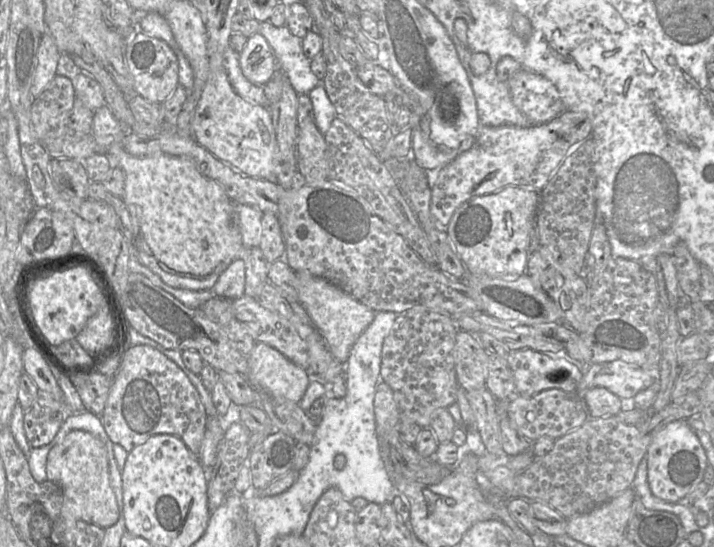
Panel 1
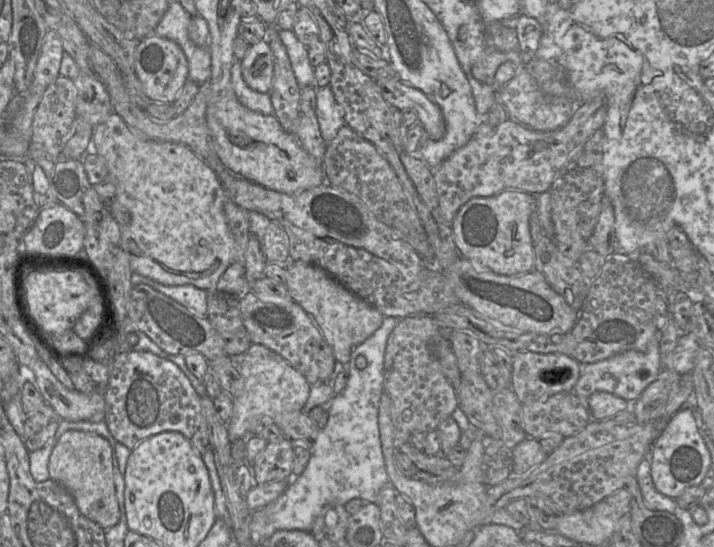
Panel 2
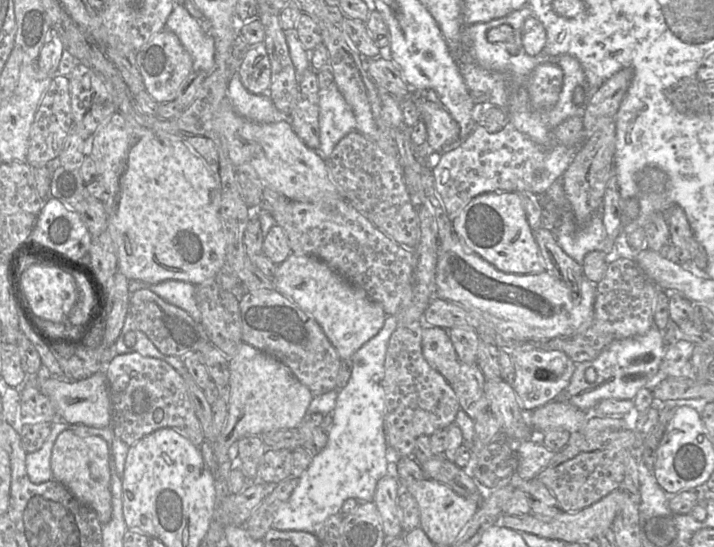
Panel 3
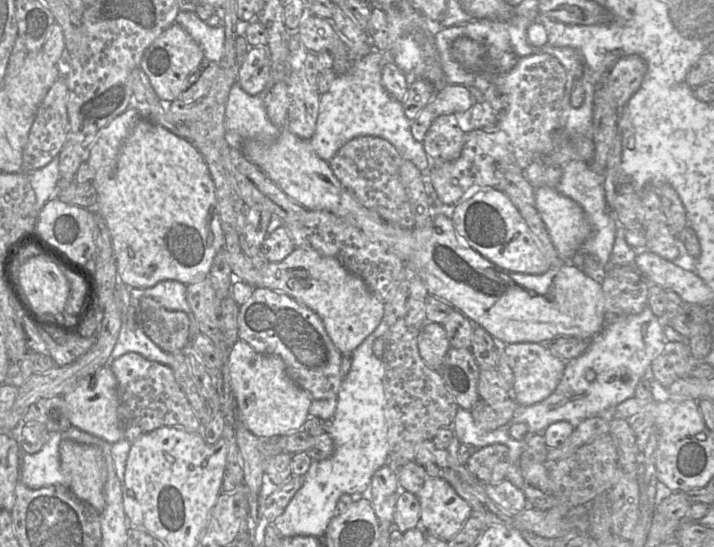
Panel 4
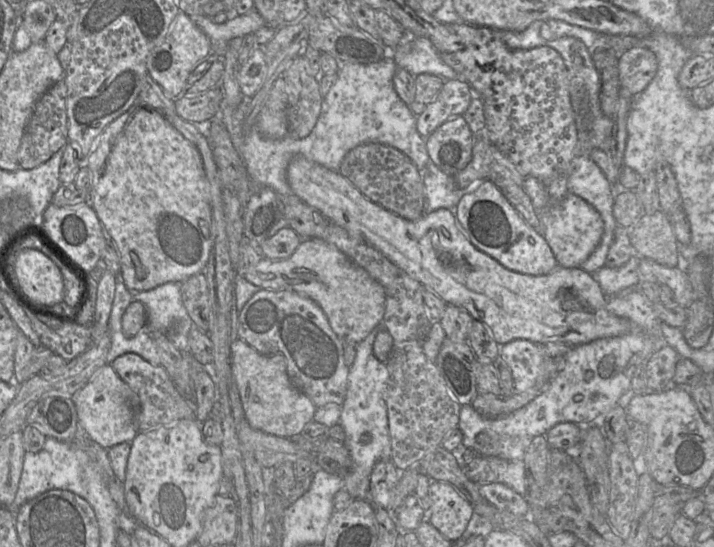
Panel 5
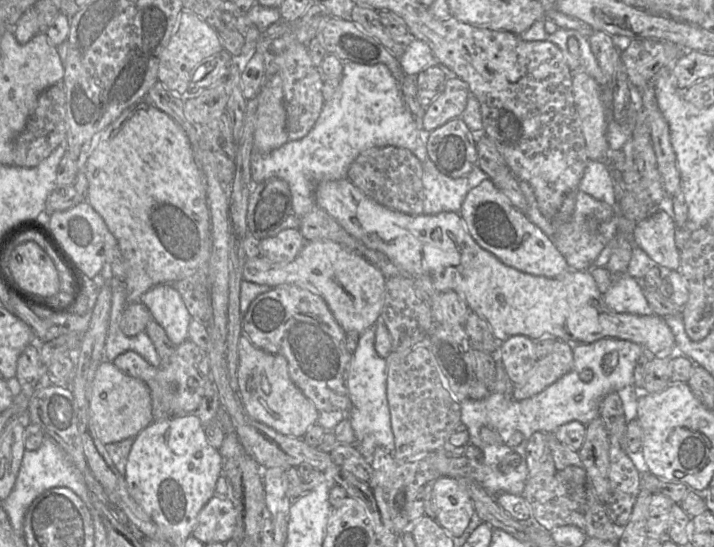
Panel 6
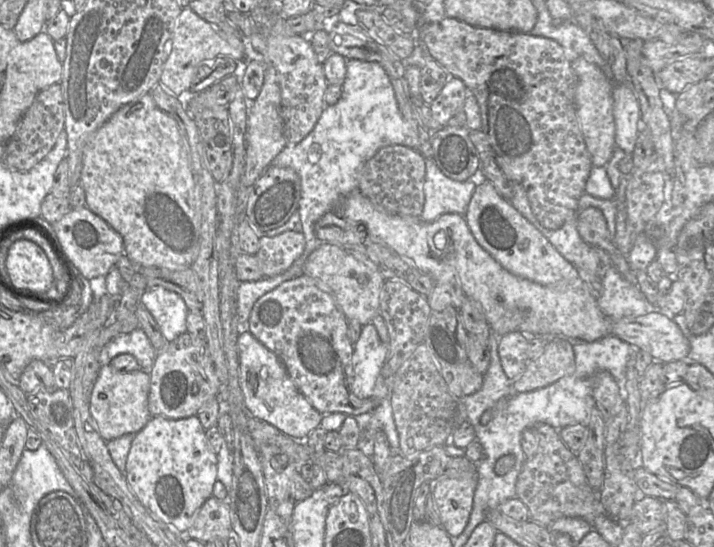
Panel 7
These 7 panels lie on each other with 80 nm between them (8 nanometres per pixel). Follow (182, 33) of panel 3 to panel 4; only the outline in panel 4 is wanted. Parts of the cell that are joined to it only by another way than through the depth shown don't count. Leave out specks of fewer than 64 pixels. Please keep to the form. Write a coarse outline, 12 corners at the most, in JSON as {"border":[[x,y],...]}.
{"border":[[179,11],[180,24],[199,44],[204,59],[221,61],[222,25],[211,27],[191,11]]}

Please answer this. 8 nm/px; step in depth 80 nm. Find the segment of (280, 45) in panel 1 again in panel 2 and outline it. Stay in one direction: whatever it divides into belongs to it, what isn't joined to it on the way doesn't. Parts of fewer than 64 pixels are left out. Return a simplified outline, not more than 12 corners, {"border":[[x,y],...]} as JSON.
{"border":[[292,30],[278,33],[299,88],[315,85],[307,47]]}

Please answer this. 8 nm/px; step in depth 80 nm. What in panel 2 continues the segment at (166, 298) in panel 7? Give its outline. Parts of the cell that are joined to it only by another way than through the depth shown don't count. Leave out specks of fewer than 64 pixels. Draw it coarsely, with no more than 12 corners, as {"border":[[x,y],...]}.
{"border":[[133,272],[131,285],[147,284],[200,317],[208,291],[191,284],[165,286]]}

